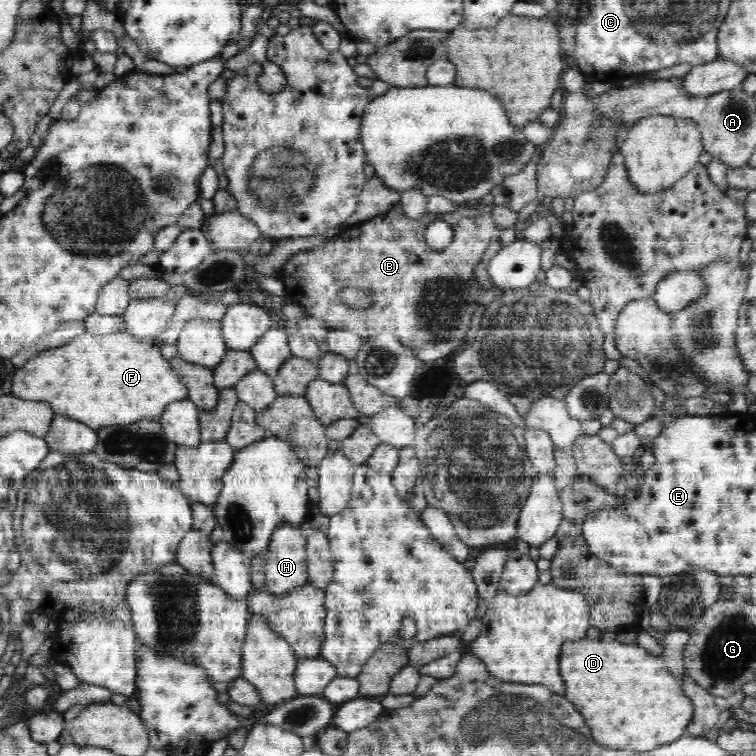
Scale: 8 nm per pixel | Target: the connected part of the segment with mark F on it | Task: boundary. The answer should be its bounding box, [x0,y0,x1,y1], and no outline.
[11,332,189,428]

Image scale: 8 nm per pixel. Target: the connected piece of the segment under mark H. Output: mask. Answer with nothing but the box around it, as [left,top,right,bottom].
[265,523,309,599]

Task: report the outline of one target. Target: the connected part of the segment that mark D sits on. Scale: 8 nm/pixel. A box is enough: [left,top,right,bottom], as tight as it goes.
[560,640,694,753]

